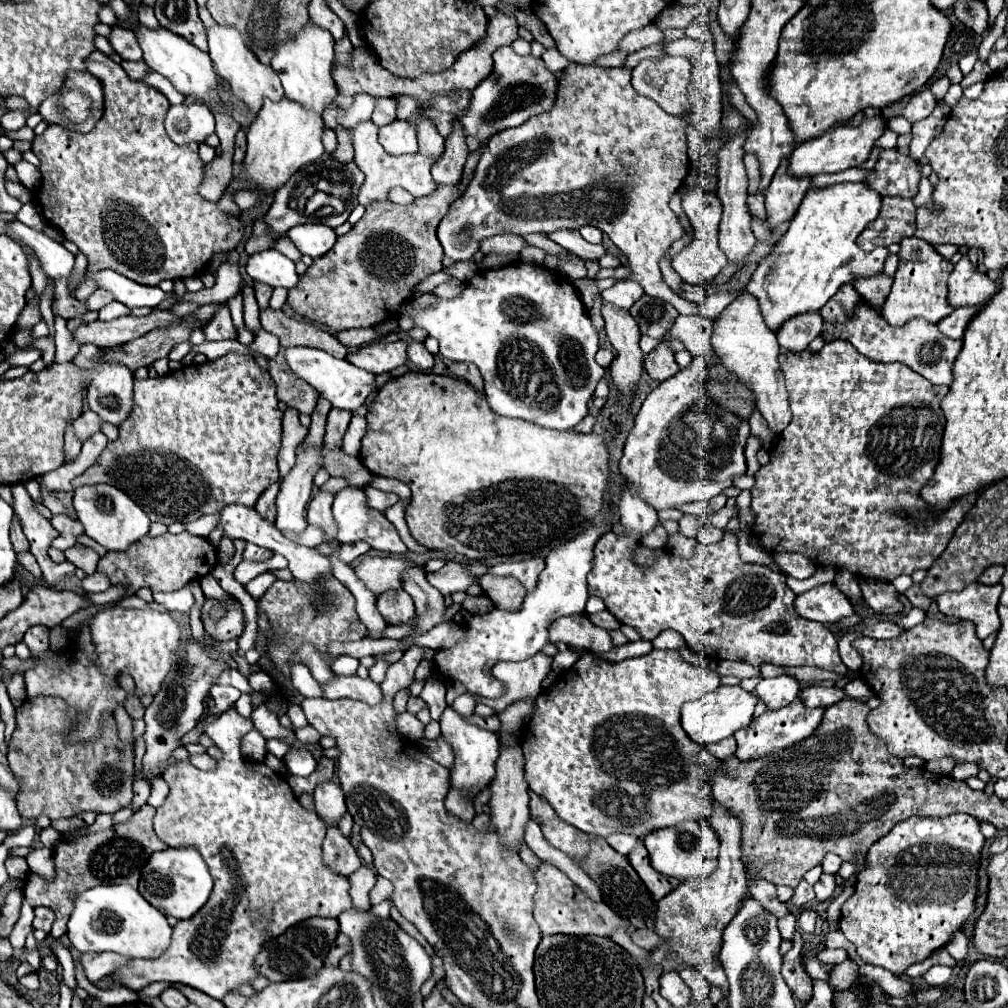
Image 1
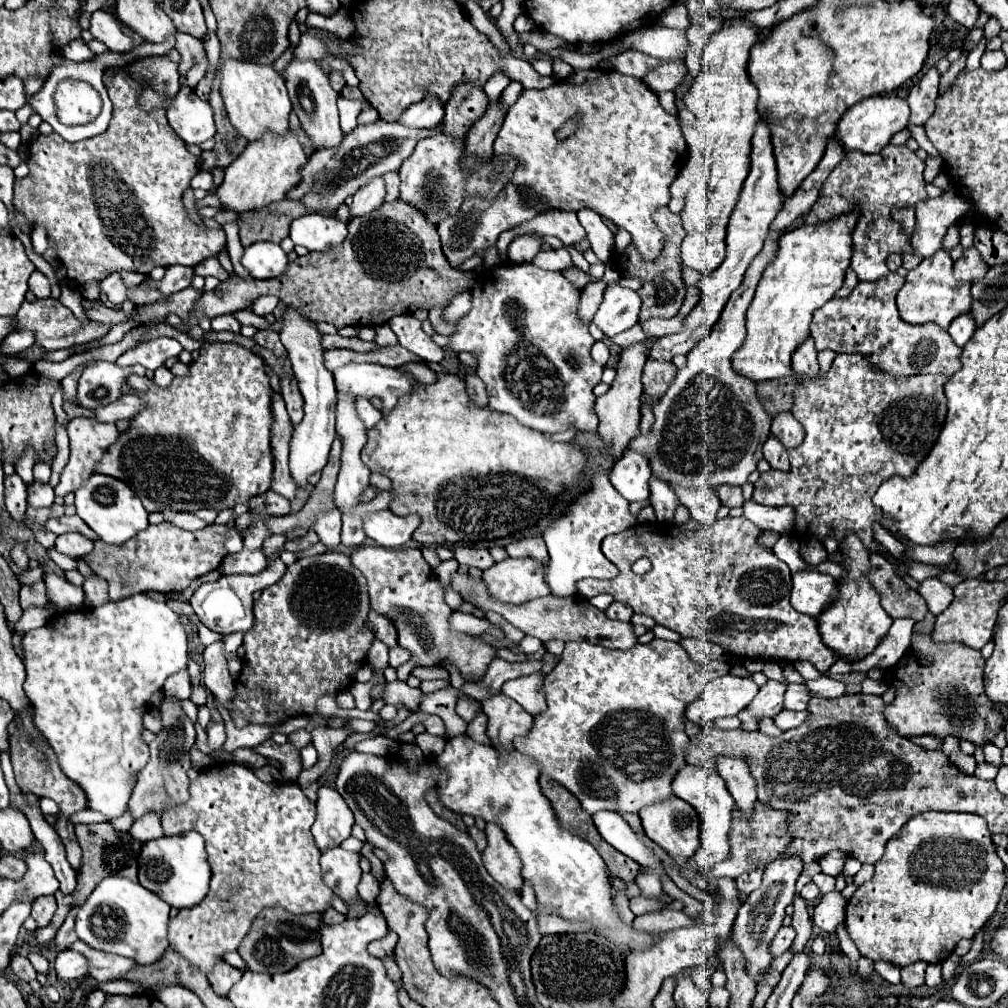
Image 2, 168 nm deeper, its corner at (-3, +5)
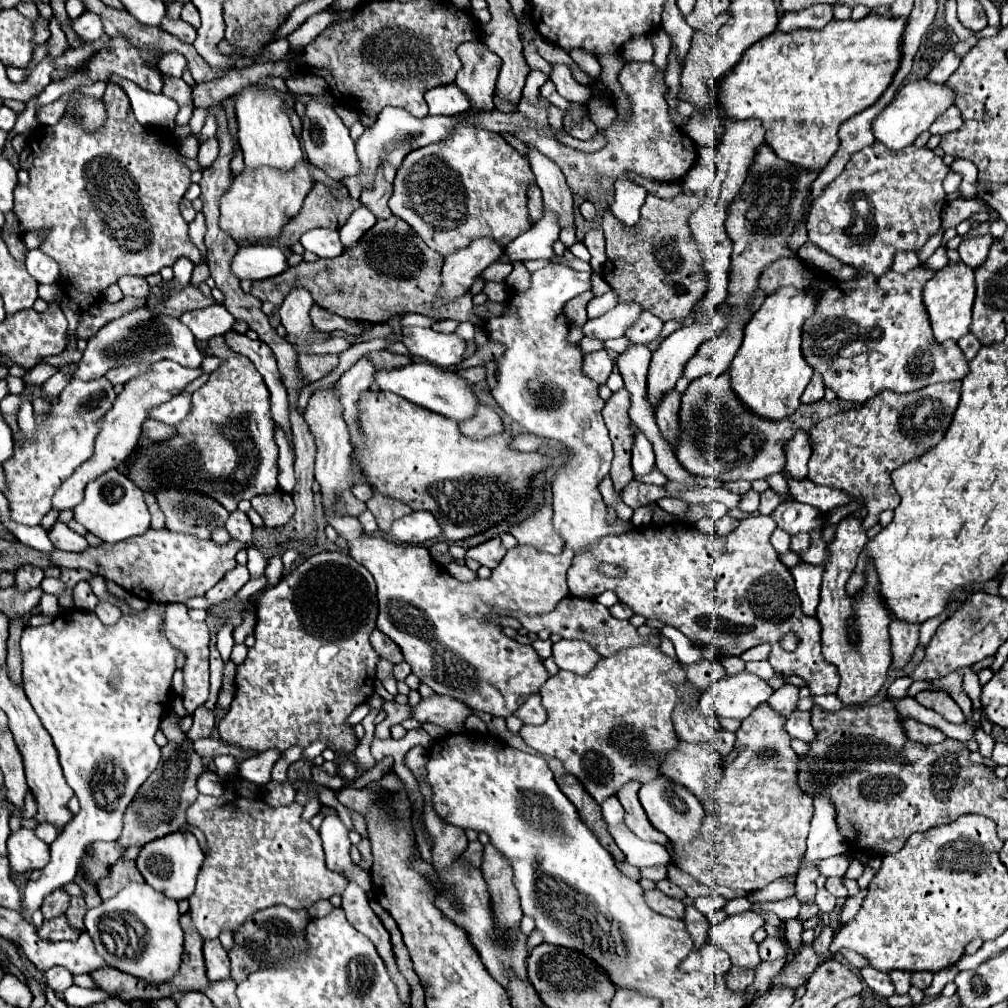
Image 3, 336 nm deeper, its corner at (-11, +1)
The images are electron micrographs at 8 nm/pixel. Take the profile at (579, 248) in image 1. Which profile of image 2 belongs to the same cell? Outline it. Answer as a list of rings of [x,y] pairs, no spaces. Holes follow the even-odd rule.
[[[548,209],[546,213],[540,213],[538,217],[534,217],[534,221],[526,221],[518,227],[501,233],[496,242],[498,253],[506,255],[512,239],[516,235],[525,234],[526,231],[534,231],[540,235],[554,235],[564,245],[574,245],[586,237],[586,231],[578,223],[576,213],[566,213],[560,209]]]

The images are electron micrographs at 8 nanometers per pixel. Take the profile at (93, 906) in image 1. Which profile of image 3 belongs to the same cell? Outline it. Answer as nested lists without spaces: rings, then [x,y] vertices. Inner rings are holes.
[[[128,883],[124,889],[120,889],[114,897],[102,901],[100,907],[90,909],[84,917],[84,925],[88,935],[92,937],[96,949],[102,953],[106,963],[110,967],[116,967],[124,973],[130,973],[134,977],[142,977],[150,983],[162,983],[170,981],[174,973],[178,973],[180,957],[182,957],[182,929],[178,923],[178,903],[168,899],[164,893],[154,891],[146,883]]]

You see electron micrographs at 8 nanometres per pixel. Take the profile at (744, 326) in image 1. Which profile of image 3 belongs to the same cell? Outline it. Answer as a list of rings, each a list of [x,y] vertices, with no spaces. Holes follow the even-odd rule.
[[[798,429],[792,439],[784,445],[786,453],[786,471],[794,479],[804,479],[808,473],[808,459],[810,459],[810,439],[808,433]]]

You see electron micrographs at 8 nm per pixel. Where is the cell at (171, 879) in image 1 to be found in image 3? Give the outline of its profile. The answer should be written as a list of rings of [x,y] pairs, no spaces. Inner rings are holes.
[[[172,833],[162,839],[146,843],[136,859],[136,865],[150,887],[154,887],[156,891],[164,893],[174,901],[182,901],[194,893],[202,861],[204,861],[204,851],[192,833]]]

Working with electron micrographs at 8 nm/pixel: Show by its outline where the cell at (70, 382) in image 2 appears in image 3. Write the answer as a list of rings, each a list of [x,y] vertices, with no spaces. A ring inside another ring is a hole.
[[[146,307],[134,309],[120,319],[112,321],[110,325],[104,325],[94,337],[90,337],[88,347],[84,351],[82,361],[78,363],[74,371],[74,379],[98,379],[104,377],[104,373],[110,367],[118,365],[130,365],[130,361],[162,361],[162,359],[174,359],[176,363],[184,367],[202,367],[202,361],[206,359],[206,353],[200,353],[196,347],[196,337],[192,331],[182,325],[174,317],[154,317]]]

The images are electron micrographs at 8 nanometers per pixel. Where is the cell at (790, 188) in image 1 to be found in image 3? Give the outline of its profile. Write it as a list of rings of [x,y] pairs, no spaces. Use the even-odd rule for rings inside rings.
[[[870,13],[866,15],[864,19],[860,21],[852,21],[852,19],[846,19],[846,21],[840,21],[840,19],[832,19],[824,29],[796,29],[796,31],[790,31],[790,33],[782,33],[782,31],[776,31],[774,35],[768,35],[764,37],[762,41],[758,41],[756,45],[752,45],[744,55],[742,55],[742,61],[734,67],[734,73],[730,73],[730,77],[726,77],[726,81],[722,81],[722,85],[718,85],[718,89],[714,89],[714,107],[722,109],[730,119],[750,119],[750,117],[758,117],[766,129],[766,143],[768,147],[774,149],[774,153],[804,169],[804,171],[822,171],[824,165],[830,161],[830,157],[836,153],[838,145],[840,145],[840,139],[838,139],[838,127],[848,121],[850,117],[862,113],[864,109],[868,109],[870,105],[874,105],[880,95],[888,89],[888,85],[892,83],[896,71],[900,69],[900,59],[902,59],[902,37],[904,37],[904,29],[906,29],[906,19],[904,17],[880,17],[876,13]]]

